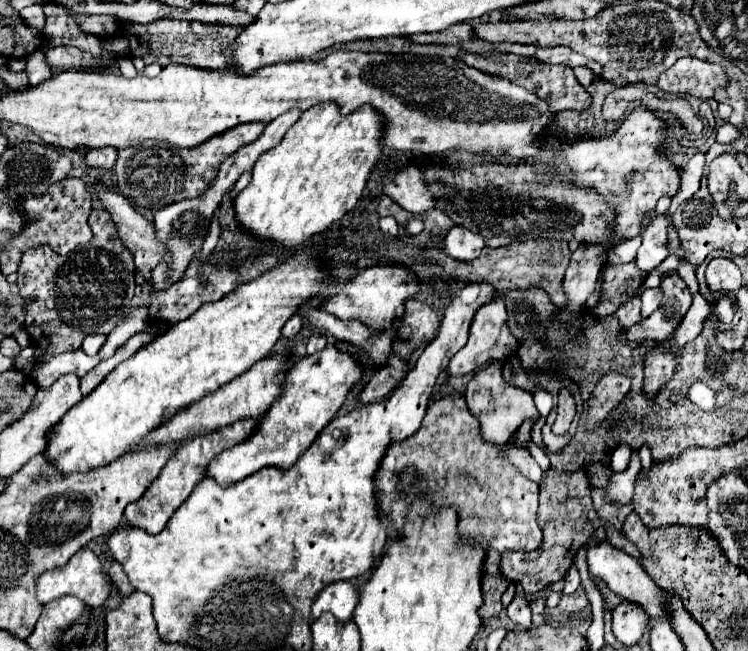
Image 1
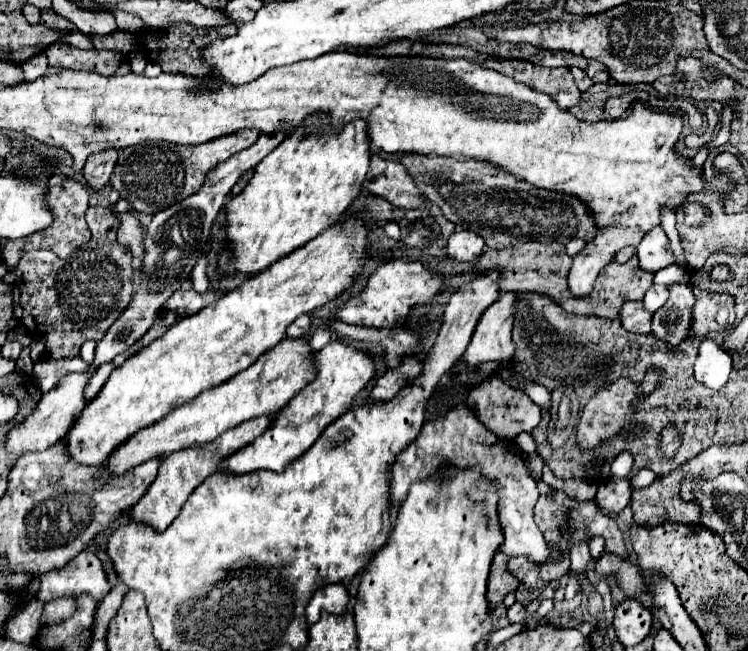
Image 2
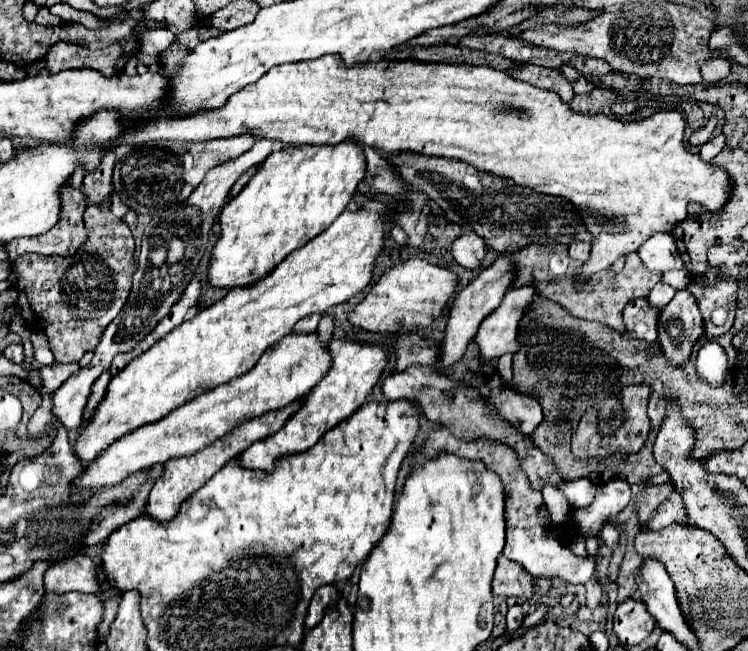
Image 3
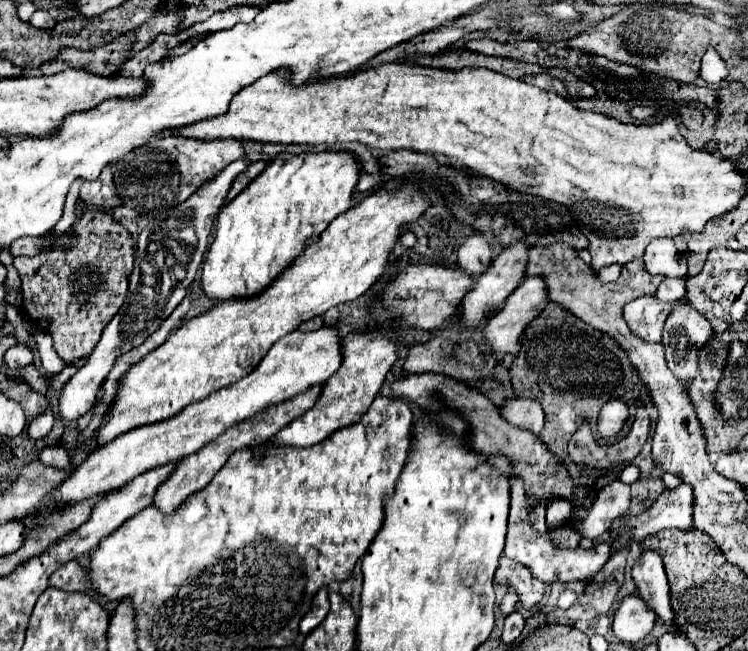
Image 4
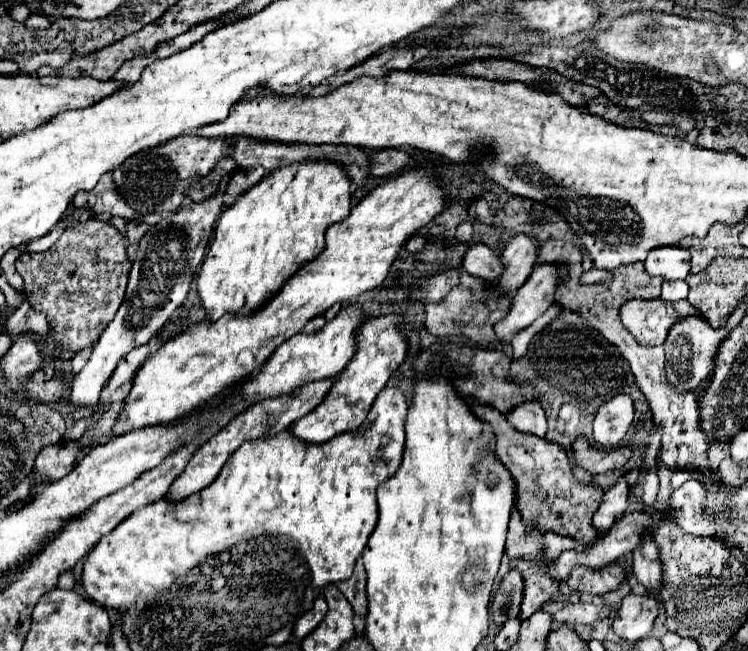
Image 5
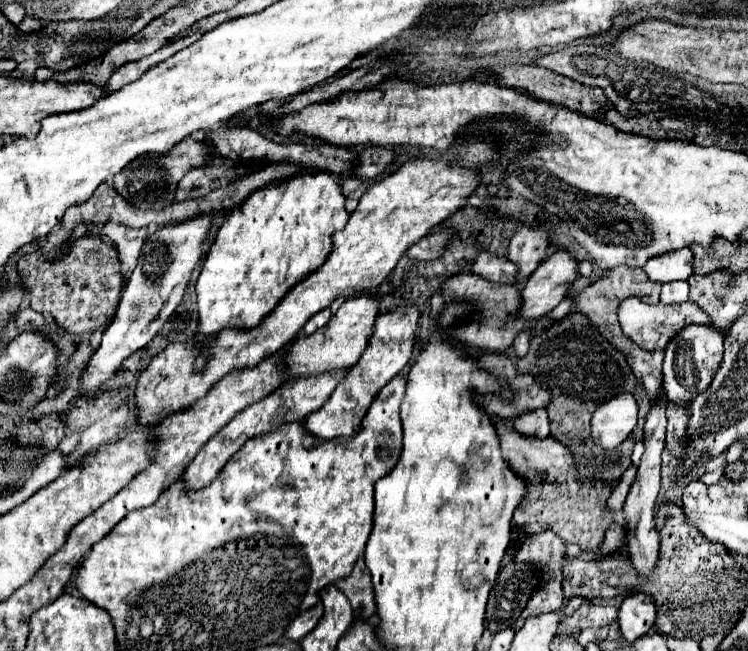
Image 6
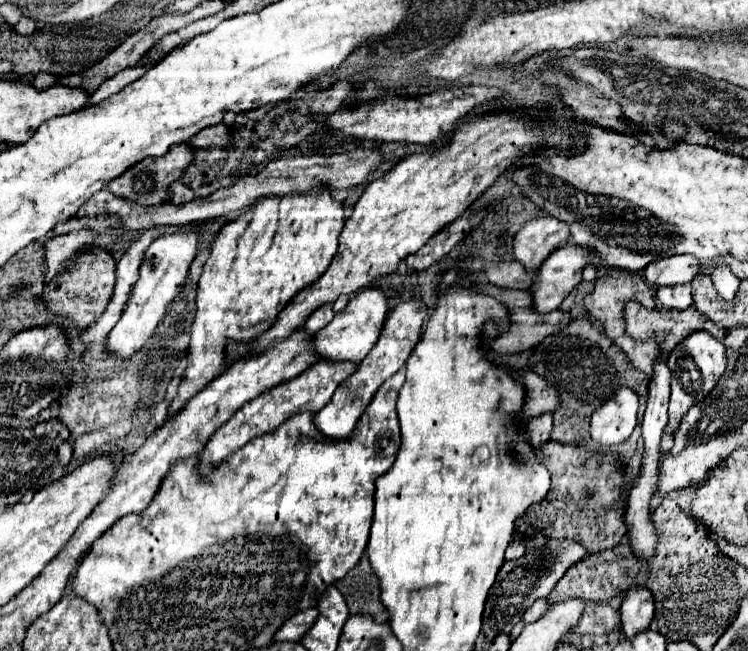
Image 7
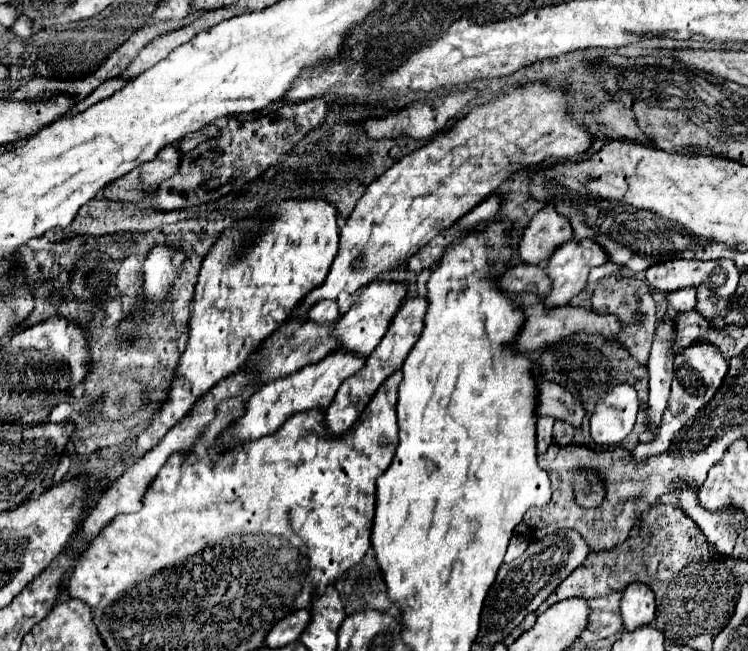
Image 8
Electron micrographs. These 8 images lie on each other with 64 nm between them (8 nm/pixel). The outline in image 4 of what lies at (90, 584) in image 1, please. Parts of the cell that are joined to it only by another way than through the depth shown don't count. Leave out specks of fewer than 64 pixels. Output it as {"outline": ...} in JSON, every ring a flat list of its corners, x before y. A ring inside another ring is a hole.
{"outline":[[74,560,64,564,62,568,58,568,52,578,50,578,50,586,60,588,60,590,78,590,84,592,88,586,88,576,86,570]]}

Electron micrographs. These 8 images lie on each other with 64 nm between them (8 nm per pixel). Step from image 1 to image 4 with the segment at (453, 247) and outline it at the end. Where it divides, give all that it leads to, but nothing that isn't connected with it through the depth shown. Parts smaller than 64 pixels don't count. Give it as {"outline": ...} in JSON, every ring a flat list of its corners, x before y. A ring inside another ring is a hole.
{"outline":[[472,234,458,248,458,266,472,276,484,274,492,264,492,250,482,234]]}

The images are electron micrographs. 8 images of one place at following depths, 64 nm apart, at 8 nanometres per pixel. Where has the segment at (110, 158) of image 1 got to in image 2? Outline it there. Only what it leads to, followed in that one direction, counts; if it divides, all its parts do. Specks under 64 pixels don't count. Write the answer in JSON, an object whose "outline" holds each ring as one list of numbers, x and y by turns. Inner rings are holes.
{"outline":[[104,150,88,156,84,166,84,180,94,192,102,192,110,184,110,174,116,164,116,150]]}

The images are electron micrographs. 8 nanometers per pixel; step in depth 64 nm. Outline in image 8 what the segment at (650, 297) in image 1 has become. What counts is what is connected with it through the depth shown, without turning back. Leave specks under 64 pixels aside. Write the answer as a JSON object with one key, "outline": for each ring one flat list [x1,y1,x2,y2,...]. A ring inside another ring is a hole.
{"outline":[[682,288,666,294,668,306,676,312,688,312,696,308,696,288]]}

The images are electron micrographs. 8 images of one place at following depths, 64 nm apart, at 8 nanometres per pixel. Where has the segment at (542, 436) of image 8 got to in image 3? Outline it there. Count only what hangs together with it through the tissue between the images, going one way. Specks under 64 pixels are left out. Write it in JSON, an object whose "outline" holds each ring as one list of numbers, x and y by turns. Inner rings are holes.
{"outline":[[514,390,496,392,488,400,488,404,492,404,502,418,506,418,516,430,520,430,524,434,532,434,536,430,536,426,540,426,540,422,542,422,540,402,530,396,518,394]]}

